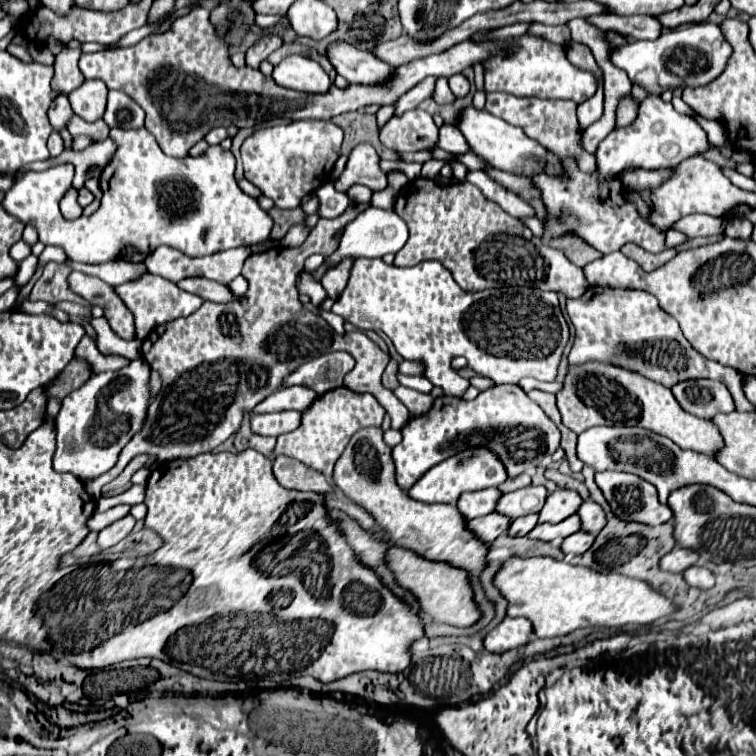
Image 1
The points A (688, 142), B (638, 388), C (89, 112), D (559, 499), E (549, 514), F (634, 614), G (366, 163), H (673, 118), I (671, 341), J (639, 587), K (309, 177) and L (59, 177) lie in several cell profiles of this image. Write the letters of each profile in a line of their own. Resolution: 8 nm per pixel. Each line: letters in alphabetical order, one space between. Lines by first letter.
A H
B
C
D E
F J
G
I
K
L

